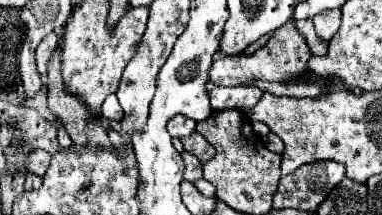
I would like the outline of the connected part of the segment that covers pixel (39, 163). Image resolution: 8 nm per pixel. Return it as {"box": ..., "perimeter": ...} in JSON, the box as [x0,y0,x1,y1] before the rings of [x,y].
{"box":[28,149,52,177],"perimeter":[[[34,149],[32,155],[30,155],[30,159],[28,159],[28,171],[44,177],[44,173],[46,173],[46,169],[48,169],[48,165],[50,165],[50,159],[52,159],[52,157],[50,157],[46,151]]]}

